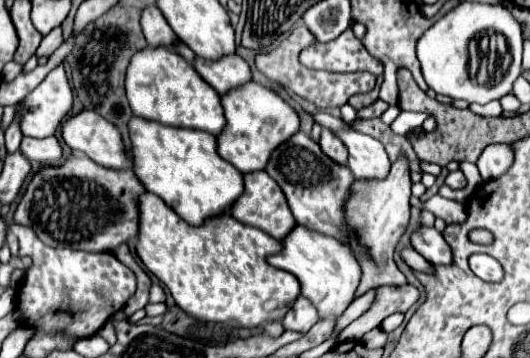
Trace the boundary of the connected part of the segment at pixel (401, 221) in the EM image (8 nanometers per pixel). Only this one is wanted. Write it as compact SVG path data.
M399 159L397 163L391 165L387 179L367 181L367 185L363 179L355 181L353 191L345 203L345 215L349 215L347 223L351 223L355 231L359 231L359 239L363 239L367 247L371 247L371 255L373 255L371 259L365 259L363 253L353 251L355 259L359 259L359 265L363 265L363 279L359 283L359 291L355 291L355 297L361 297L363 293L371 291L371 287L407 283L403 273L395 267L393 251L409 223L409 197L411 197L411 179L405 159Z

